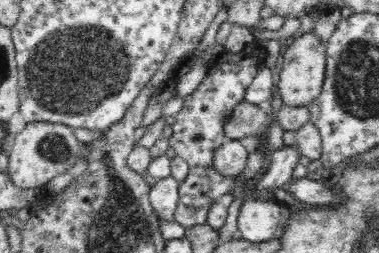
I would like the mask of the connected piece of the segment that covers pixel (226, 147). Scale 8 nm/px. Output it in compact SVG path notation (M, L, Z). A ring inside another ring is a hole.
M226 140L214 150L212 168L221 176L237 176L246 165L247 155L247 149L245 149L243 142Z

